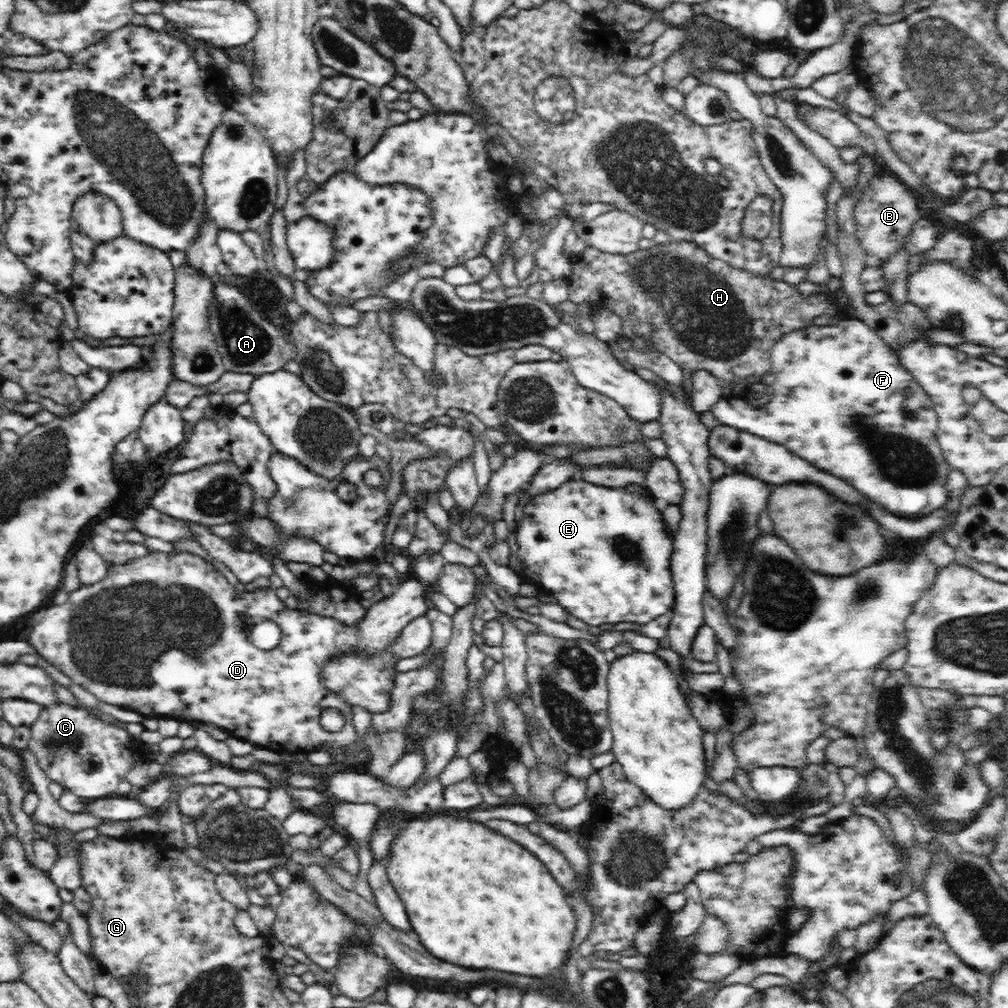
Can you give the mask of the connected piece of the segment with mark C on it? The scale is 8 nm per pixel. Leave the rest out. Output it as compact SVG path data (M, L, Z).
M58 703L57 705L51 705L48 708L43 708L40 716L36 719L36 722L31 724L31 736L32 738L30 738L29 741L30 749L36 753L36 759L38 760L40 769L44 772L44 774L46 774L49 781L58 782L64 789L69 789L72 793L76 794L76 796L81 796L84 800L117 796L118 786L125 780L126 772L130 769L131 757L133 754L138 754L132 752L132 741L134 738L129 735L128 731L124 730L124 728L118 728L118 725L115 725L114 723L102 721L84 708L71 707L70 705L64 703Z

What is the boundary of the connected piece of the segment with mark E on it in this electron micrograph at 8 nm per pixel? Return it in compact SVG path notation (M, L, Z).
M570 478L554 490L549 490L540 496L536 495L520 508L516 524L516 543L519 547L517 556L521 570L529 574L529 578L540 588L540 591L550 594L564 609L591 625L610 622L629 622L643 625L661 614L669 613L672 608L672 598L674 598L669 571L670 552L673 548L672 537L664 530L660 511L652 505L652 501L648 501L644 495L640 495L640 492L642 489L636 486L617 489L616 487L598 486L582 478Z

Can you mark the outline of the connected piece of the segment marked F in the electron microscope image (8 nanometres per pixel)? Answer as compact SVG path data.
M846 318L840 320L838 326L808 326L803 330L786 334L776 345L772 347L770 370L775 375L774 394L770 401L756 408L749 407L741 397L726 397L720 400L711 410L715 417L726 425L741 431L746 431L754 436L766 439L770 442L782 445L789 451L810 462L820 470L826 470L838 478L844 478L848 484L855 486L860 492L868 494L870 498L881 502L894 514L902 516L920 516L924 512L930 512L938 506L944 506L948 502L950 494L946 490L948 464L943 457L941 447L937 439L938 417L934 411L932 399L918 384L912 373L902 366L899 356L867 323L858 318Z

